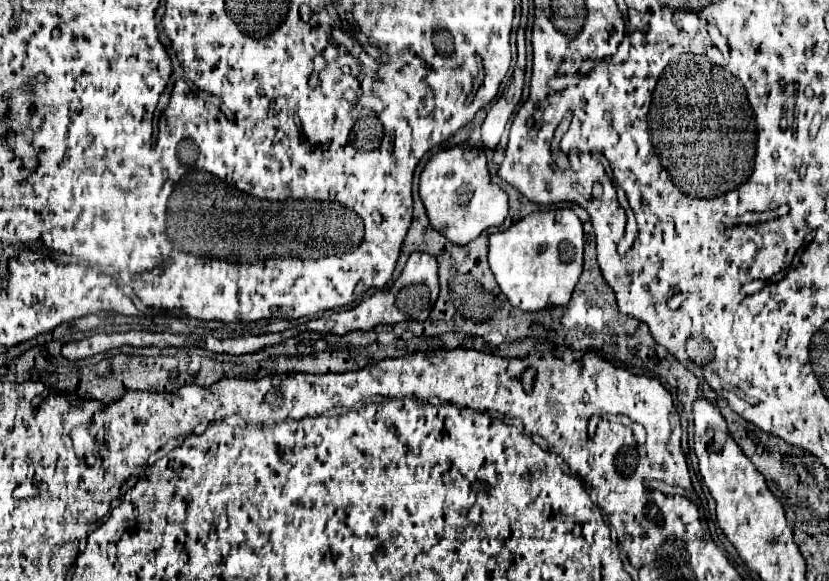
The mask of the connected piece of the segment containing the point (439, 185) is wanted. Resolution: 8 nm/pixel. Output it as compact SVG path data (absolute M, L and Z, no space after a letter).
M455 146L433 154L421 172L419 194L433 230L439 230L449 242L459 242L459 246L489 228L501 228L507 218L507 194L491 182L483 150Z

